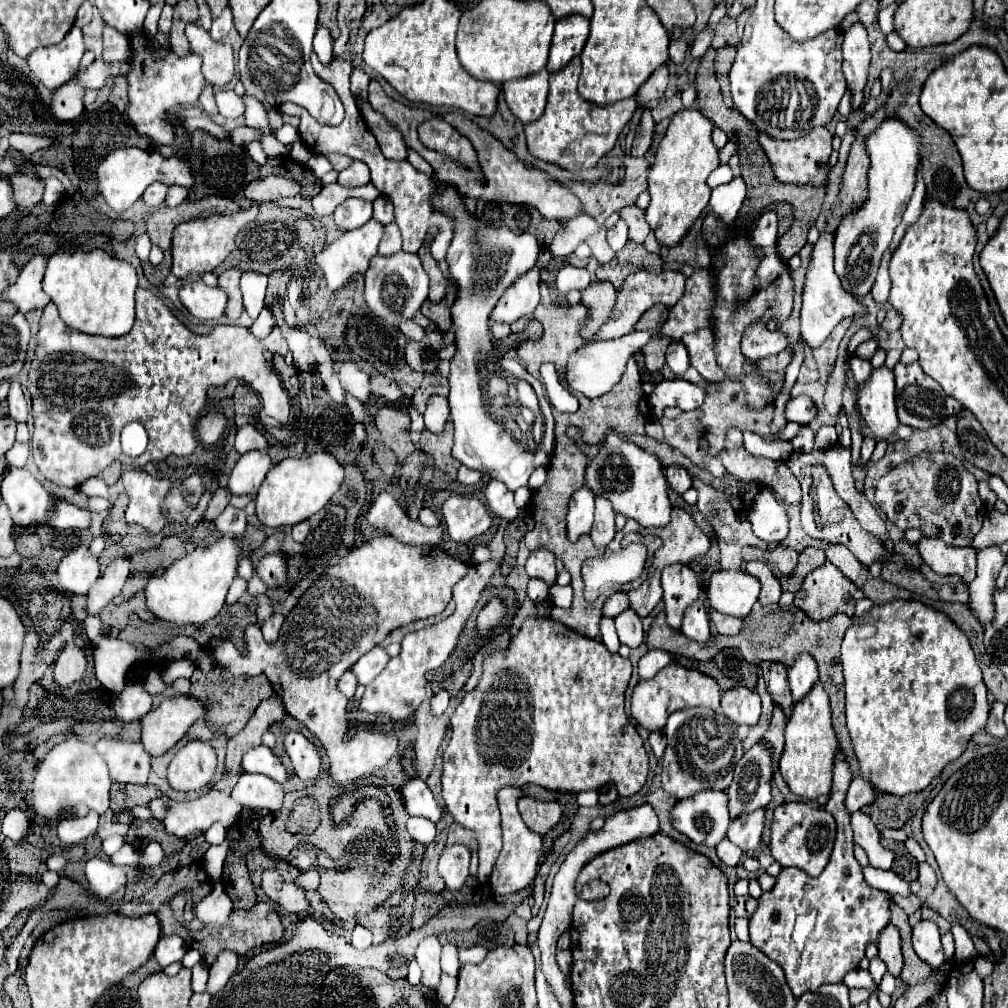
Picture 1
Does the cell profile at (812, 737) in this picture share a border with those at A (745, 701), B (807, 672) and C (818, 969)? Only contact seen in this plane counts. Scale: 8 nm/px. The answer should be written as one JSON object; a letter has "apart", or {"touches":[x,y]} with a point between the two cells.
{"A":"apart","B":{"touches":[808,692]},"C":{"touches":[832,772]}}

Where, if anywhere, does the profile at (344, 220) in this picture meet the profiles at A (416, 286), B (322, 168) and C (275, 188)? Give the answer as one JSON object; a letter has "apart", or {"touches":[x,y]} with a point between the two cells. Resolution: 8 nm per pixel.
{"A":"apart","B":"apart","C":"apart"}

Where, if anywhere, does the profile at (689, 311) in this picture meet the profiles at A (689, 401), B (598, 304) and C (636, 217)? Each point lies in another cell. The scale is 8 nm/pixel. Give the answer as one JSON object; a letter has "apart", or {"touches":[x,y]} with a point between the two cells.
{"A":"apart","B":"apart","C":"apart"}

